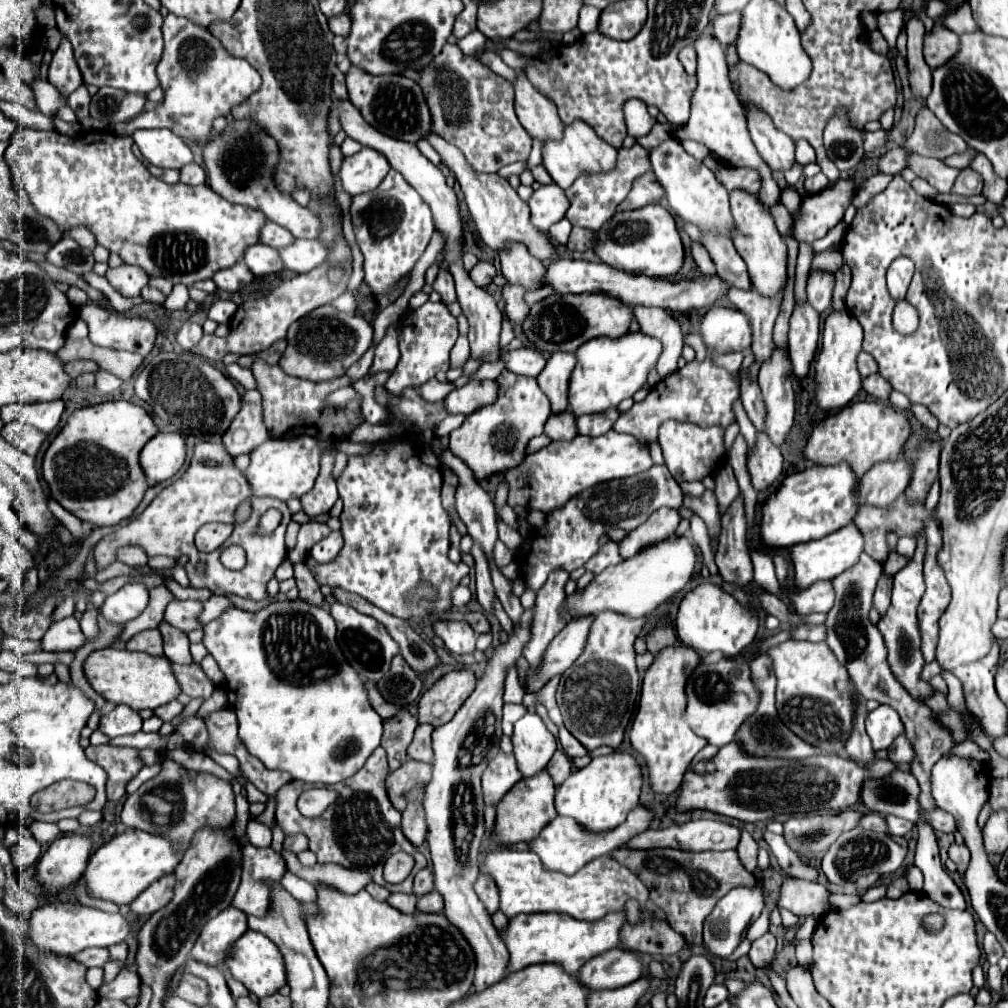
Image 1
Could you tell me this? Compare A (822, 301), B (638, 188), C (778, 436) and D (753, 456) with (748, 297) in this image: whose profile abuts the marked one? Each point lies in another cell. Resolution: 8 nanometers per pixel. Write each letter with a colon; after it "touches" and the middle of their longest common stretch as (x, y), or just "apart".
A: apart
B: apart
C: touches (771, 355)
D: apart

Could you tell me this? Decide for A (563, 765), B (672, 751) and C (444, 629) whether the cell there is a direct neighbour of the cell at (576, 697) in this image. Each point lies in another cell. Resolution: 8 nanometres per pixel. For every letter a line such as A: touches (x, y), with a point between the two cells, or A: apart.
A: apart
B: touches (633, 716)
C: apart

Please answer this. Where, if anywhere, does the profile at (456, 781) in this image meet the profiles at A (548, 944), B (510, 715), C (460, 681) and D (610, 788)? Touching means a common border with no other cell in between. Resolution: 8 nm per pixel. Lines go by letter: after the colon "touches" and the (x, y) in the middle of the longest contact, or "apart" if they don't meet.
A: touches (506, 948)
B: touches (501, 719)
C: touches (460, 705)
D: apart

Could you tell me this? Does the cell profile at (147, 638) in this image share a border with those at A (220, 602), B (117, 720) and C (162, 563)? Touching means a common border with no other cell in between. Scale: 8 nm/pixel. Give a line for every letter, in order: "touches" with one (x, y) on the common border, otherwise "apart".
A: apart
B: apart
C: apart

